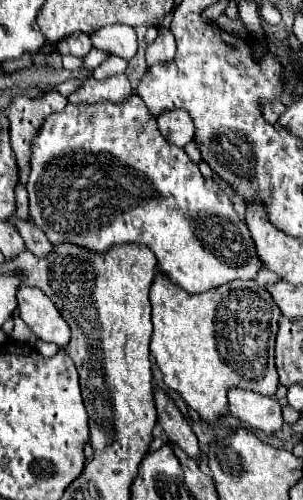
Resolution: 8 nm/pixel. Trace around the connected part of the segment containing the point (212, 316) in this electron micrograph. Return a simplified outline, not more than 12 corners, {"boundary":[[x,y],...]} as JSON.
{"boundary":[[157,273],[151,355],[215,425],[275,395],[281,311],[255,281],[187,295]]}

